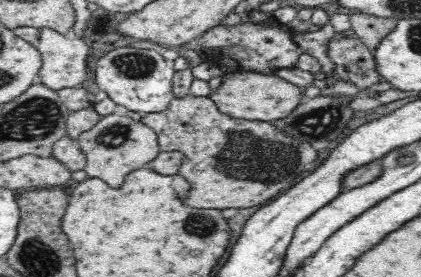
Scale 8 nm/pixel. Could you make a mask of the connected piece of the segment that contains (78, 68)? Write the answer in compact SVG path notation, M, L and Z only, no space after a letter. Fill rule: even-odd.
M41 28L34 47L42 59L38 76L44 86L58 92L78 87L86 80L88 46L84 39Z

